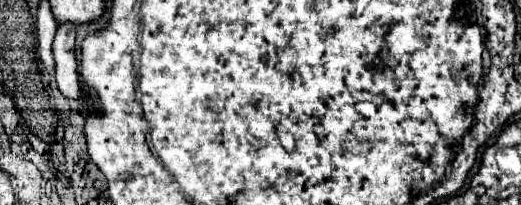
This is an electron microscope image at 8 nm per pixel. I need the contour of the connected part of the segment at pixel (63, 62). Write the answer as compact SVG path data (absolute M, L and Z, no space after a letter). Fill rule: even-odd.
M73 24L59 26L53 42L57 88L69 100L81 100L85 96L81 78L77 72L77 60L75 60L75 32L77 28Z

